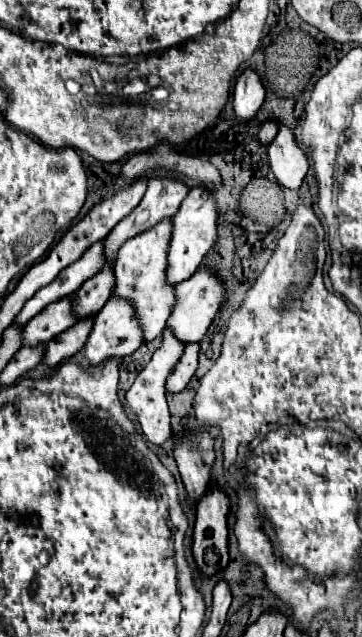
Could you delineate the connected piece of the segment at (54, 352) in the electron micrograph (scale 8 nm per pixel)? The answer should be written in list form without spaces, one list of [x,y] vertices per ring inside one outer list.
[[[91,318],[91,322],[79,322],[79,326],[71,326],[63,334],[59,334],[51,342],[47,342],[41,364],[45,364],[47,368],[55,368],[63,360],[77,354],[85,346],[91,326],[93,326],[93,318]]]

